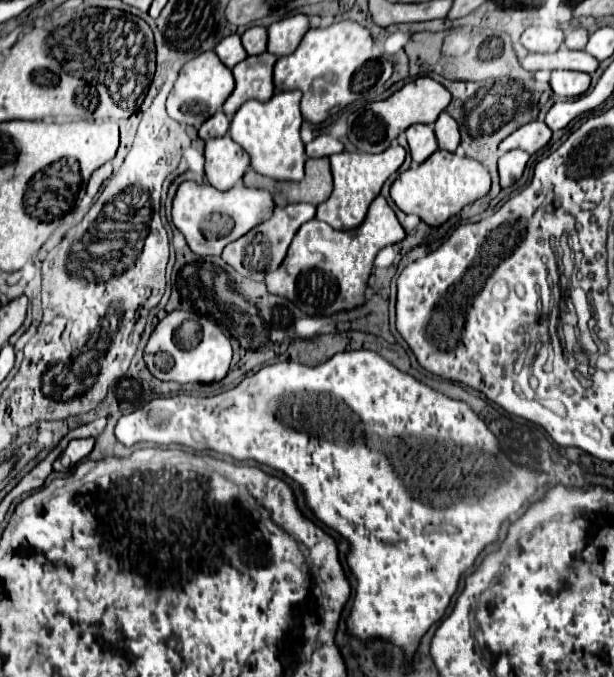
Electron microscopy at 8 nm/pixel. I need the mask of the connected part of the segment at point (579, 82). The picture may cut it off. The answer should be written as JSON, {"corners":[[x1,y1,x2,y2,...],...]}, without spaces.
{"corners":[[565,70,551,72,551,88,561,98,577,98,587,92,589,84,591,76,585,72,565,72]]}

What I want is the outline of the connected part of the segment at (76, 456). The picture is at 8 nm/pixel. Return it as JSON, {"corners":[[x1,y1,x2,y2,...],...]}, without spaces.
{"corners":[[85,438,85,440,71,440,69,446,65,448,65,452,55,460,53,470,57,472,69,472,75,464,79,464,83,458,87,458,91,454,95,446,93,438]]}

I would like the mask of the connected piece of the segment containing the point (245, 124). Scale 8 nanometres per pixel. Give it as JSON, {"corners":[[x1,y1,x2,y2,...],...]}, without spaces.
{"corners":[[277,92,269,102,247,100,231,120,231,138,249,154,251,168,273,180,299,182,303,178,303,166,307,160,303,142,299,138,301,112,299,112,301,92]]}

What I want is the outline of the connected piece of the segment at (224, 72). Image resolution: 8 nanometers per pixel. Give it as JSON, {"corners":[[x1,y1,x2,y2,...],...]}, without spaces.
{"corners":[[209,50,185,62,185,66,181,68,179,78,167,98,167,114,179,124,191,124,199,128,207,118,211,118,217,110,221,110,223,102,229,98,233,88,235,88,235,82,233,82,231,70,225,64,221,64,221,60,213,50]]}

